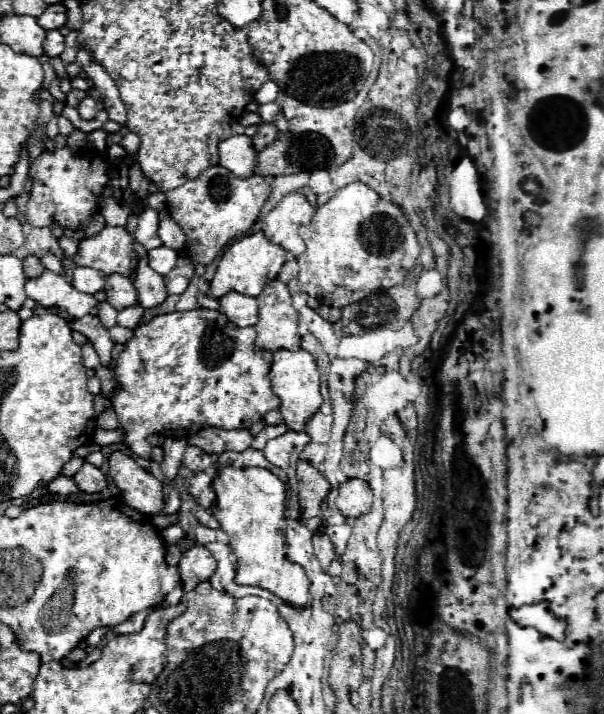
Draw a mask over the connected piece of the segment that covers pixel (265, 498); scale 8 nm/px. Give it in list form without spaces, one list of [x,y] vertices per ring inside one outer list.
[[[225,465],[217,471],[213,489],[217,493],[217,501],[211,513],[219,521],[221,529],[229,535],[229,545],[237,557],[235,583],[263,587],[297,609],[309,607],[309,579],[303,567],[297,567],[285,559],[285,485],[279,481],[279,477],[269,469],[235,469]]]

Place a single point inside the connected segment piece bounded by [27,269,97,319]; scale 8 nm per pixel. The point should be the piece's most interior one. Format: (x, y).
(49, 289)

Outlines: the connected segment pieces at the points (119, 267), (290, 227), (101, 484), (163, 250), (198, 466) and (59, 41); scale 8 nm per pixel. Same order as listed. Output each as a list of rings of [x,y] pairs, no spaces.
[[[105,225],[97,235],[85,237],[77,243],[77,255],[73,257],[75,265],[93,267],[105,275],[131,275],[133,269],[133,233],[127,227],[109,227]]]
[[[289,193],[271,213],[263,217],[263,233],[271,243],[281,245],[285,251],[297,257],[305,251],[305,243],[297,231],[301,225],[309,223],[311,217],[313,207],[307,203],[307,199],[301,193]]]
[[[87,461],[83,463],[83,467],[71,479],[85,493],[99,493],[107,487],[107,481],[105,481],[105,475],[101,473],[101,469],[97,469],[95,465],[91,465]]]
[[[157,247],[157,249],[151,249],[147,251],[147,259],[149,259],[149,267],[155,269],[159,275],[167,275],[173,267],[175,267],[175,261],[177,261],[177,253],[169,247]]]
[[[189,445],[187,451],[185,451],[185,457],[183,457],[183,465],[187,469],[191,469],[193,473],[199,473],[199,471],[209,471],[213,467],[213,457],[205,451],[201,451],[199,447],[193,447]]]
[[[57,29],[49,31],[49,33],[47,33],[47,39],[45,39],[45,43],[43,43],[43,49],[45,49],[45,55],[49,55],[49,57],[61,55],[63,49],[65,49],[65,45],[63,45],[63,35],[61,35]]]

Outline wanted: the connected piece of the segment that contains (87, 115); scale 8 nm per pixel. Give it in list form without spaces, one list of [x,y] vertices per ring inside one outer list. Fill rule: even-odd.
[[[87,95],[87,97],[79,103],[77,111],[79,111],[79,115],[81,115],[83,119],[95,119],[95,115],[97,115],[97,101],[95,101],[91,95]]]

